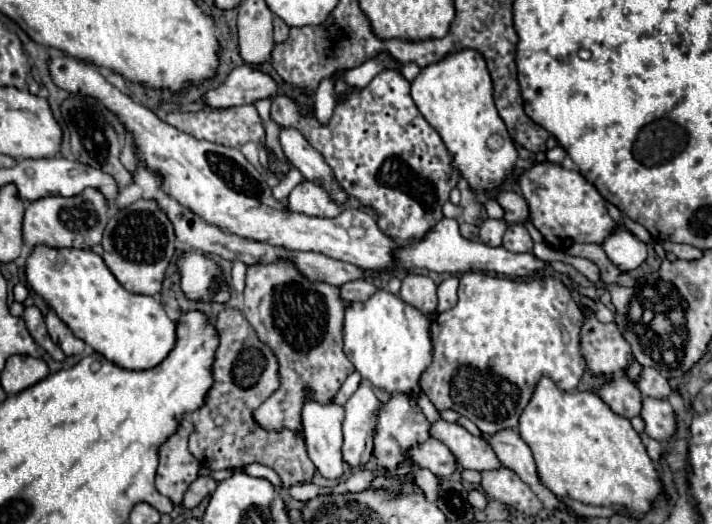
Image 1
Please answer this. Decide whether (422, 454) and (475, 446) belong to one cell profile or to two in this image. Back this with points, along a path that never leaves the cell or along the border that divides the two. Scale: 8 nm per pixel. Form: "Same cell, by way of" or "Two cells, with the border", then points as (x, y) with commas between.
Two cells, with the border (431, 438), (438, 439), (439, 441), (442, 441), (445, 445), (447, 445), (447, 447), (451, 450), (451, 453), (455, 455), (458, 464)

